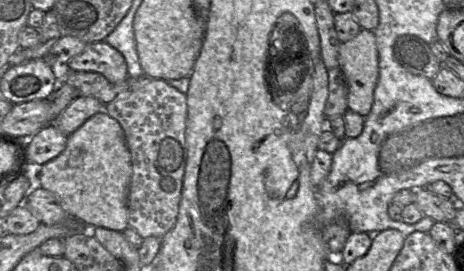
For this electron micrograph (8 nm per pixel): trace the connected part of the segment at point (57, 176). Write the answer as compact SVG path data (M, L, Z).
M105 110L95 114L68 136L66 148L32 173L34 185L52 193L72 218L88 227L124 231L128 227L131 155L124 131Z

